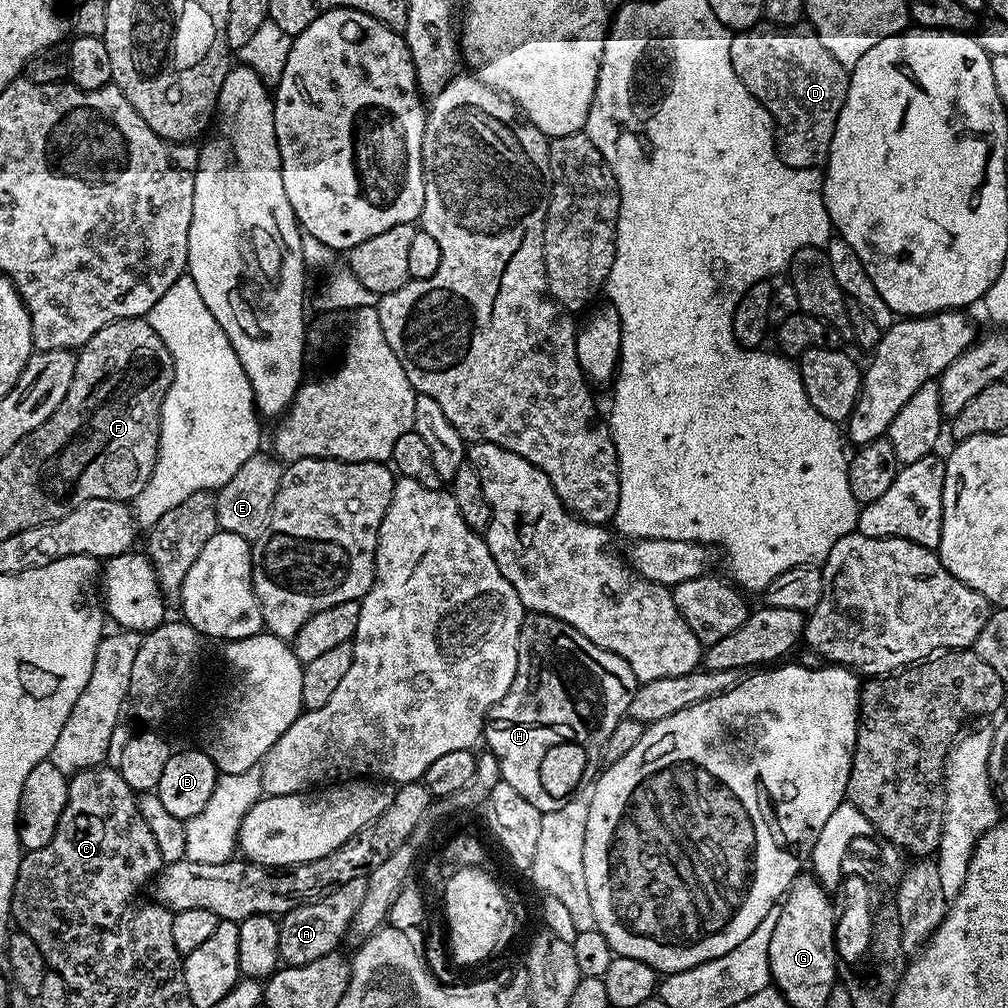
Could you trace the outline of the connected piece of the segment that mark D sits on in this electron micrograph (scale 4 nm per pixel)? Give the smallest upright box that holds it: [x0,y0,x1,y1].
[728,26,849,168]

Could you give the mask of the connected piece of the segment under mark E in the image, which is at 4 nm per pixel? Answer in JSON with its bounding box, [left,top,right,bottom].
[215,454,284,542]

